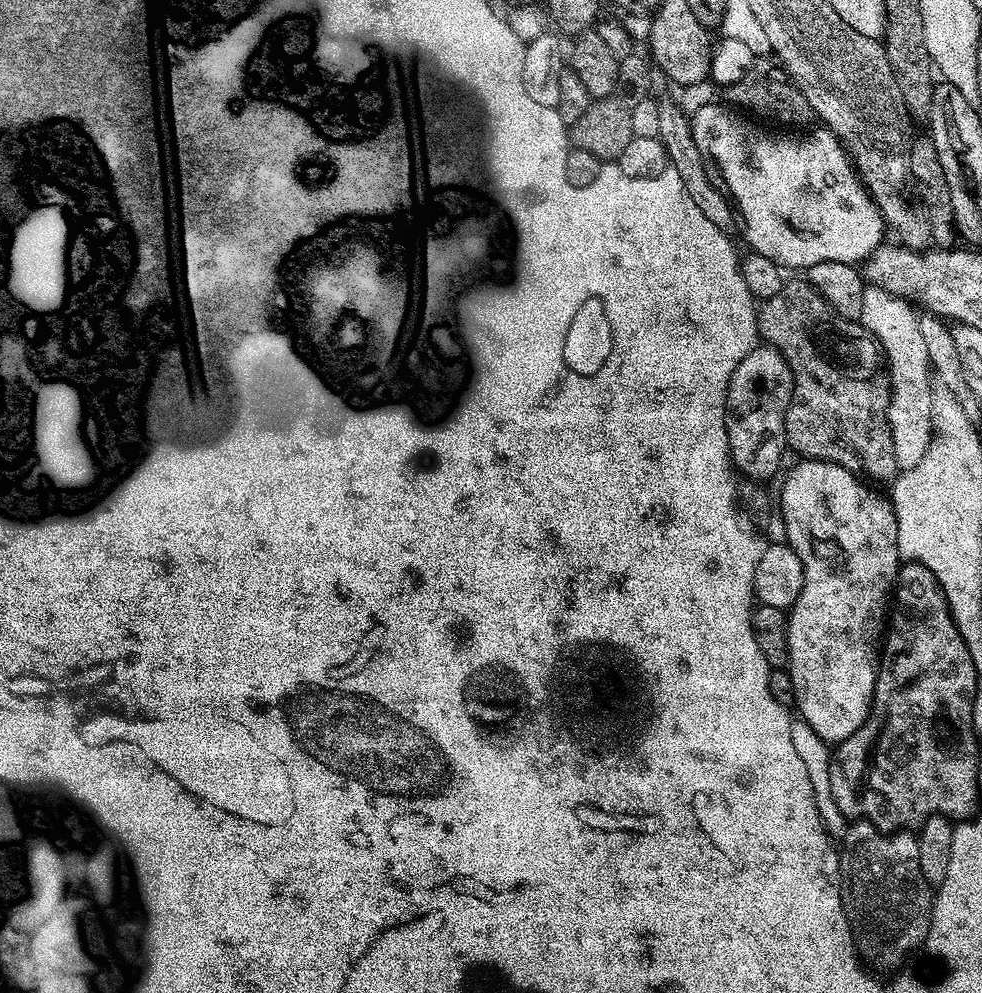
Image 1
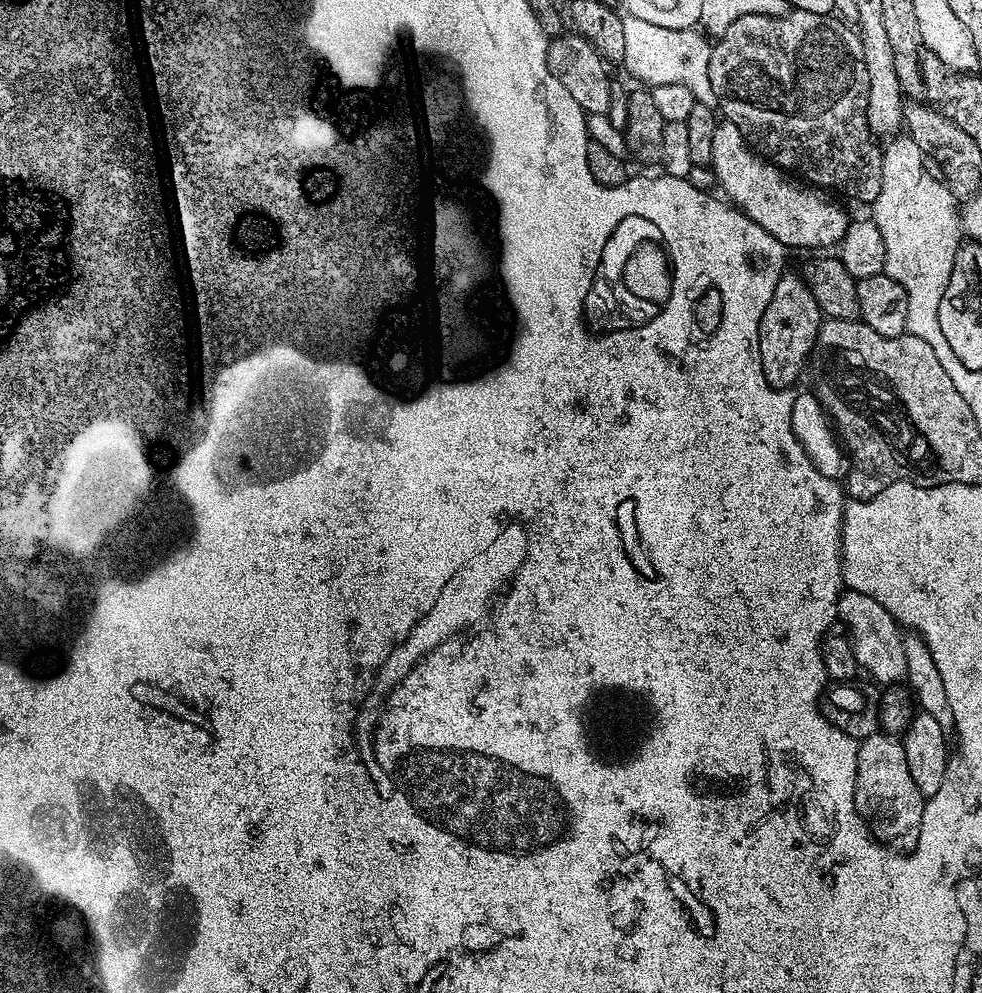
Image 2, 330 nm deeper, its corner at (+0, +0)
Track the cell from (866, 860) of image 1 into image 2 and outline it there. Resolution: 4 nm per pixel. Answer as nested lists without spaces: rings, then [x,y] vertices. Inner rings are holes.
[[[883,730],[867,733],[856,749],[857,804],[861,812],[875,819],[882,834],[906,844],[915,840],[920,819],[920,796],[912,784],[905,751],[895,735]]]

